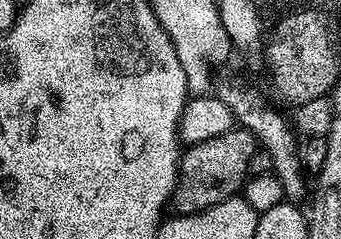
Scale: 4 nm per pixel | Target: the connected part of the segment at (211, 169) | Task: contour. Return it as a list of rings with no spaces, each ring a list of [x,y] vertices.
[[[231,128],[222,135],[189,145],[179,161],[179,182],[172,195],[175,211],[179,215],[197,214],[239,193],[247,181],[255,152],[258,152],[256,137],[241,128]]]

